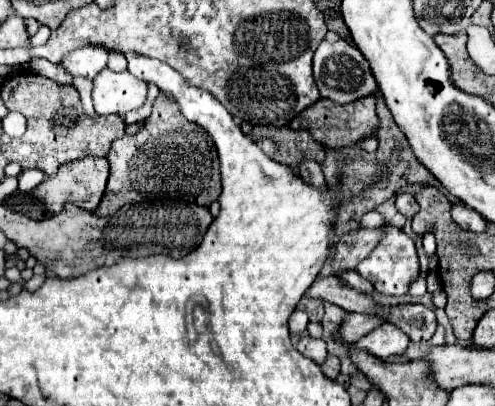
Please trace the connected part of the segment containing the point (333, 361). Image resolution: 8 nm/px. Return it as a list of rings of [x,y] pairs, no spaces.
[[[329,354],[329,356],[327,356],[327,360],[325,360],[325,364],[321,366],[321,370],[325,372],[325,376],[327,376],[327,378],[335,380],[335,378],[339,376],[339,370],[341,370],[339,358],[337,358],[337,356],[333,356],[333,354]]]

